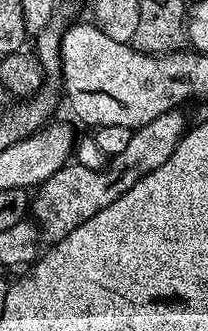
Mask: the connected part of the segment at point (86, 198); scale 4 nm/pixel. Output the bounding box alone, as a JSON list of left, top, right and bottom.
[32,108,188,242]

